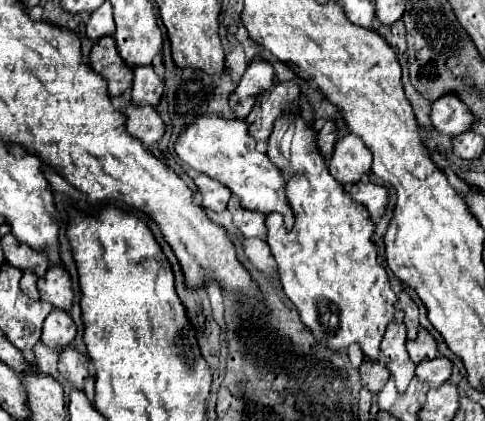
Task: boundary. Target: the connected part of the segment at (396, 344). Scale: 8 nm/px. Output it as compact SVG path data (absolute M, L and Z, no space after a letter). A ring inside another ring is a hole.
M391 321L383 341L381 341L381 353L385 367L391 371L391 377L395 379L397 391L405 391L409 381L415 375L415 363L409 359L405 349L405 323L403 321Z

